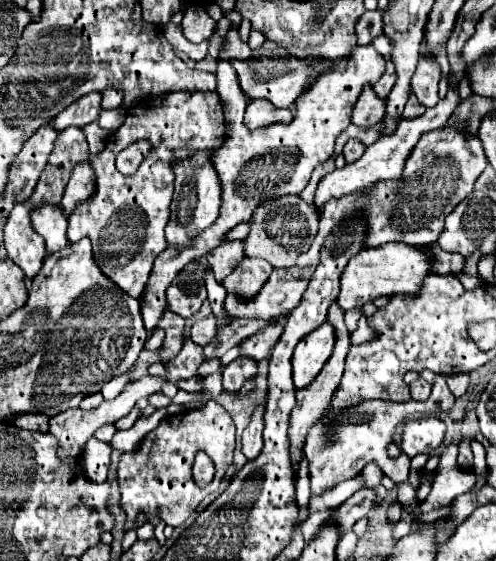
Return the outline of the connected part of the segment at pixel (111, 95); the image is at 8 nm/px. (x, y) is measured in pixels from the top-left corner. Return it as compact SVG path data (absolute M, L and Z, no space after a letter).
M104 90L102 92L102 110L116 110L120 106L120 90Z

